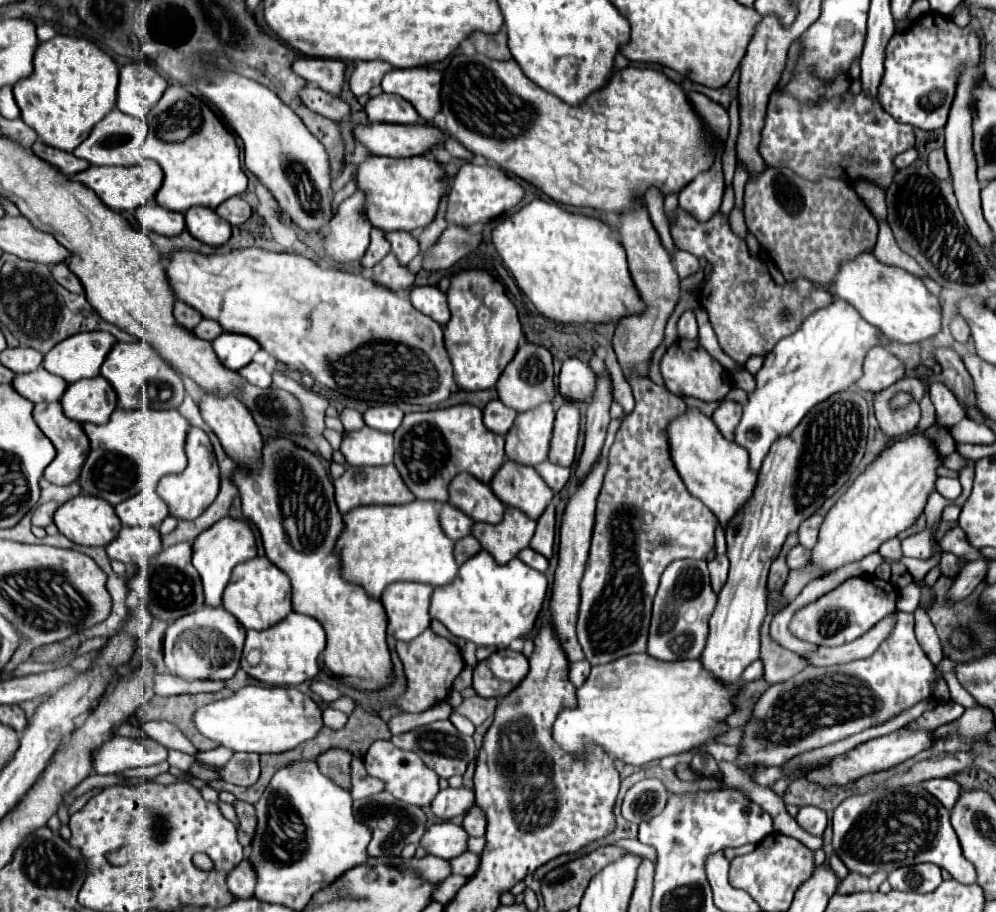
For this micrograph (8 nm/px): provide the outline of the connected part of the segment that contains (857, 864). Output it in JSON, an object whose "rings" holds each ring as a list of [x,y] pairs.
{"rings":[[[906,785],[902,789],[876,789],[866,795],[848,797],[832,817],[834,851],[850,871],[872,875],[878,869],[894,871],[902,865],[936,863],[946,869],[956,881],[976,883],[976,871],[962,855],[958,837],[950,825],[950,811],[922,785]]]}

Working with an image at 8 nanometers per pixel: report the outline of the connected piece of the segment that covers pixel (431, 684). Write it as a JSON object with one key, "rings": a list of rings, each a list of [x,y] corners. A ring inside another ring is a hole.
{"rings":[[[426,629],[422,635],[418,635],[418,639],[410,643],[398,641],[396,651],[404,663],[404,671],[408,677],[408,689],[404,697],[398,699],[398,709],[406,713],[422,713],[434,707],[436,703],[442,703],[452,689],[452,681],[464,669],[464,659],[460,649],[448,639],[436,635],[432,629]]]}

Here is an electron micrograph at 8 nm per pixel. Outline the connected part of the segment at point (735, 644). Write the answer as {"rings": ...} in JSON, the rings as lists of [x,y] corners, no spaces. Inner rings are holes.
{"rings":[[[842,391],[834,393],[822,405],[810,409],[810,413],[802,419],[802,425],[790,433],[790,437],[782,437],[782,441],[774,443],[774,449],[766,455],[766,461],[760,467],[760,479],[754,489],[752,499],[736,513],[726,529],[728,541],[728,559],[730,559],[730,575],[726,585],[718,595],[718,605],[710,619],[710,635],[702,653],[702,663],[708,671],[712,671],[720,681],[738,683],[742,671],[760,657],[760,625],[766,617],[766,577],[770,563],[778,557],[788,533],[796,531],[798,525],[814,515],[818,507],[832,497],[846,481],[848,471],[852,473],[866,447],[866,433],[868,433],[868,403],[856,391]]]}

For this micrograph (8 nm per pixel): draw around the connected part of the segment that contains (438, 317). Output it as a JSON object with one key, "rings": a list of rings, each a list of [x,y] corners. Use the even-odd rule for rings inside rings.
{"rings":[[[432,285],[414,287],[410,291],[410,301],[412,301],[414,309],[418,309],[420,313],[432,317],[440,325],[448,323],[450,309],[446,305],[446,295],[438,287],[432,287]]]}

